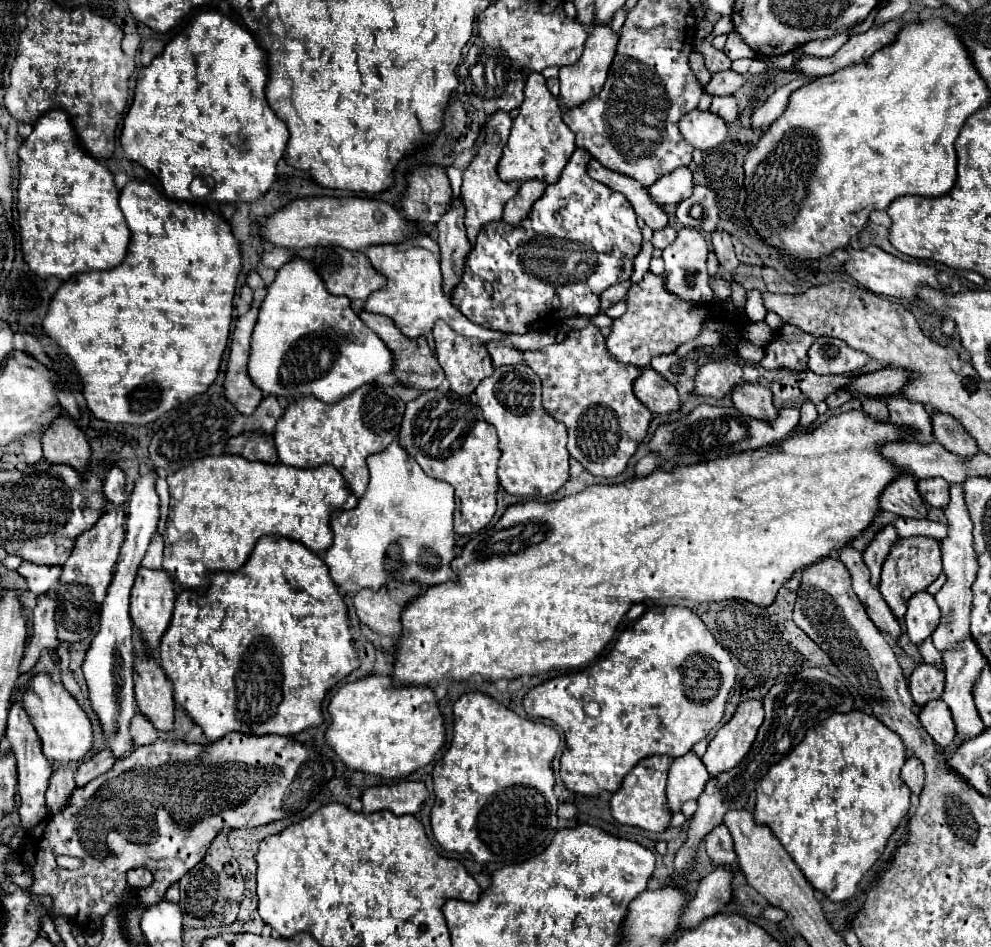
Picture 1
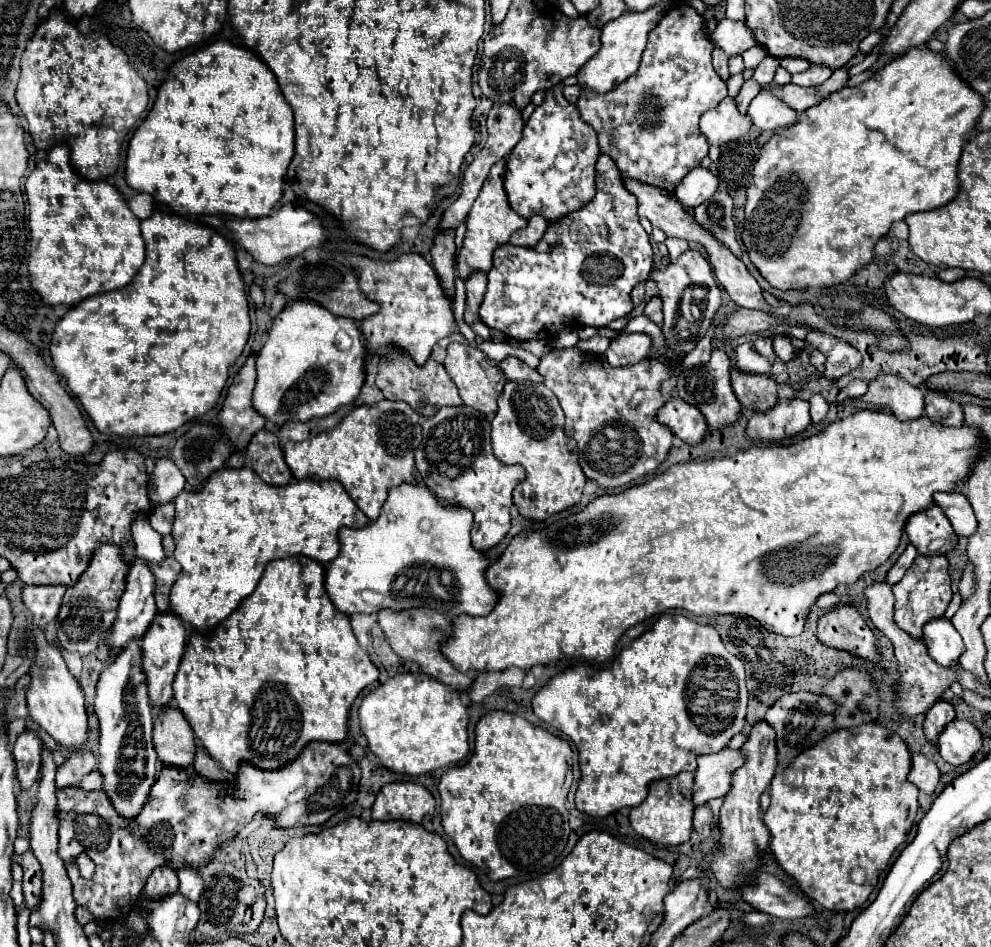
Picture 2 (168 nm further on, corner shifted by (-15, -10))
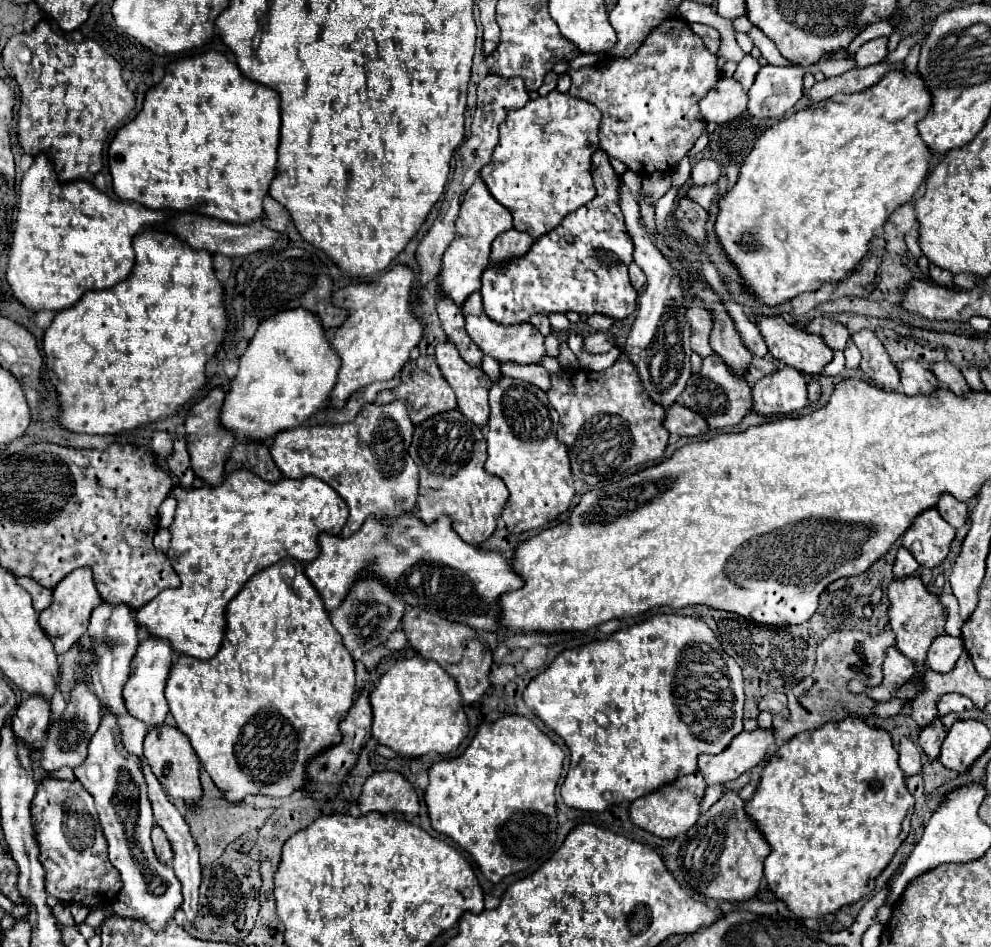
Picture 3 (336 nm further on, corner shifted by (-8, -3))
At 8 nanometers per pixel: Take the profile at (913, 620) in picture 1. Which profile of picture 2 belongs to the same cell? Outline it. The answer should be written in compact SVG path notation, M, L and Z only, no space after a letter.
M934 617L924 625L924 643L928 645L930 657L942 667L950 667L960 657L960 651L964 651L964 643L962 643L958 631L952 627L952 621L946 617Z

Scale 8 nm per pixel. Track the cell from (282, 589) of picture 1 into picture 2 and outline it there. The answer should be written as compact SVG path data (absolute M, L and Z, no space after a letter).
M296 555L268 563L254 593L244 597L230 617L206 635L192 633L174 679L174 699L200 745L234 775L240 761L272 769L296 759L310 741L342 743L350 705L378 675L380 671L356 641L350 617L338 611L326 593L324 565Z

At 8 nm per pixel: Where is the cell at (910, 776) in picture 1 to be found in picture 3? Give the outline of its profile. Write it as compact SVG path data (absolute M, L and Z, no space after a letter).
M911 738L899 740L899 766L905 774L921 774L921 750L913 744Z

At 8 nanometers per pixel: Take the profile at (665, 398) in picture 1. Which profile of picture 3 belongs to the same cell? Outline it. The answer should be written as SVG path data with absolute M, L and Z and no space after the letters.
M673 404L673 408L667 410L663 426L671 434L679 434L679 436L689 436L689 434L701 436L709 430L707 422L701 416L697 416L693 410L689 410L685 406L679 406L679 404Z

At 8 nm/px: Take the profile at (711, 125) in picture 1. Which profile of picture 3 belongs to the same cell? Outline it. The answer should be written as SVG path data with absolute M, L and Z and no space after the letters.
M721 76L717 86L699 100L699 108L707 122L725 124L747 108L747 92L735 78Z

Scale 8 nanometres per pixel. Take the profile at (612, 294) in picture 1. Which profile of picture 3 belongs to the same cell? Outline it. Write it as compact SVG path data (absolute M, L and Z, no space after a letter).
M635 262L629 264L629 276L631 276L633 288L635 288L635 290L641 290L643 284L645 284L645 274L643 274L643 270L641 270Z

